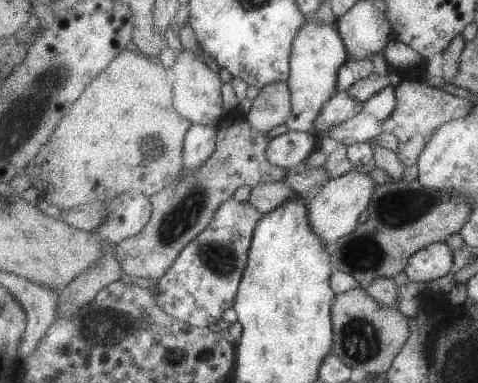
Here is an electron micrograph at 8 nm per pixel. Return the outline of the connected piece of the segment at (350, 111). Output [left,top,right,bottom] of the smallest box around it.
[314,91,365,137]

